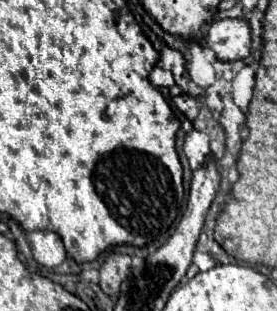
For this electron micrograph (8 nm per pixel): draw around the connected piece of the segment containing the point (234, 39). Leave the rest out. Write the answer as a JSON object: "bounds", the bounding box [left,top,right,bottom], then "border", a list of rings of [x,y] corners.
{"bounds":[203,19,251,61],"border":[[[247,19],[213,21],[203,37],[203,45],[213,49],[221,61],[245,59],[251,49],[251,27]]]}

